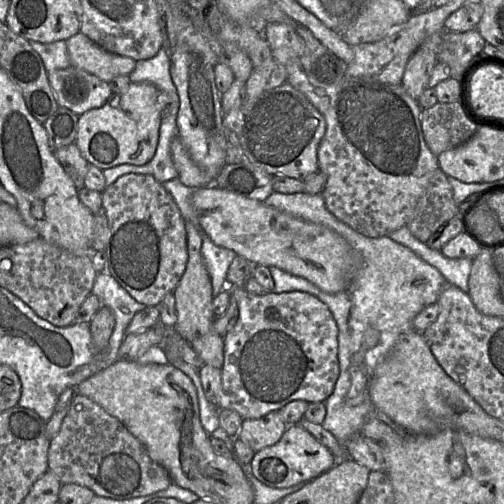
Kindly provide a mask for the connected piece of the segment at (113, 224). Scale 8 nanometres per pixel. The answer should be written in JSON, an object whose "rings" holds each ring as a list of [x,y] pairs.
{"rings":[[[126,174],[119,177],[102,192],[110,237],[105,248],[107,263],[105,271],[139,303],[145,306],[160,304],[167,293],[173,293],[183,276],[187,262],[187,232],[184,218],[171,194],[163,183],[147,174]]]}

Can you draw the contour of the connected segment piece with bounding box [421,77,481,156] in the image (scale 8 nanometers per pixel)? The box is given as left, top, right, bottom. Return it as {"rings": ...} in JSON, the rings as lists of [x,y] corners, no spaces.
{"rings":[[[451,77],[443,80],[434,87],[434,90],[438,102],[432,107],[422,109],[421,127],[428,148],[435,156],[438,156],[468,141],[481,126],[473,119],[460,100],[461,83],[457,79]]]}

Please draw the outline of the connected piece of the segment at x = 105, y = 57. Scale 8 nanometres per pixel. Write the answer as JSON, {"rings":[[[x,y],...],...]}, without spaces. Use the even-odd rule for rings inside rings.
{"rings":[[[81,32],[69,37],[66,40],[66,45],[69,58],[71,60],[71,66],[85,70],[107,83],[120,75],[129,76],[136,66],[137,61],[134,59],[114,54],[105,50]]]}

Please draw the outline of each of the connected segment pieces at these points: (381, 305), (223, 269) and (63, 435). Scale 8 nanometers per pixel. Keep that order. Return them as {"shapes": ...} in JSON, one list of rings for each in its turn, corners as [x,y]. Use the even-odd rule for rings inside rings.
{"shapes":[[[[273,192],[264,201],[266,205],[291,214],[303,220],[328,227],[337,232],[350,245],[354,253],[354,275],[346,289],[338,293],[327,293],[309,280],[290,274],[277,267],[268,267],[274,280],[273,293],[307,292],[326,304],[338,328],[338,361],[340,374],[332,394],[325,400],[326,415],[321,425],[331,432],[341,446],[361,434],[368,418],[373,416],[373,404],[368,388],[377,365],[405,334],[414,331],[414,318],[423,309],[437,303],[443,288],[448,284],[440,271],[416,255],[411,249],[392,240],[389,236],[367,237],[338,220],[326,207],[321,193],[305,192],[284,194]]],[[[204,236],[201,253],[211,278],[214,298],[223,291],[228,269],[237,255],[230,249],[217,246],[207,236]]],[[[78,392],[74,396],[58,433],[50,441],[48,466],[61,484],[78,484],[89,488],[98,496],[114,499],[152,495],[172,484],[167,470],[151,459],[145,446],[118,419]]]]}

